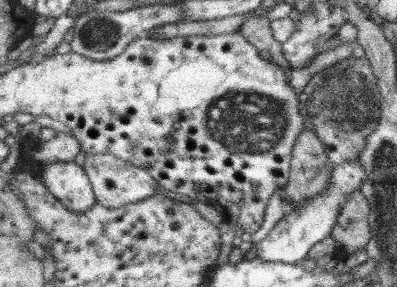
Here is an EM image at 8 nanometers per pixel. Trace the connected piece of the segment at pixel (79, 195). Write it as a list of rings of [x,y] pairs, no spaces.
[[[75,162],[57,163],[43,170],[47,190],[71,212],[85,212],[96,203],[88,176]]]

